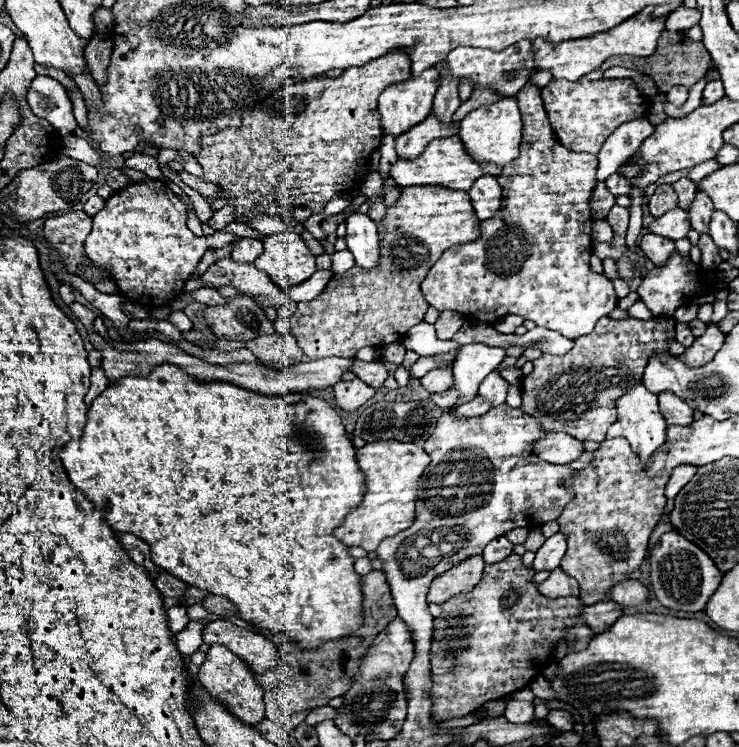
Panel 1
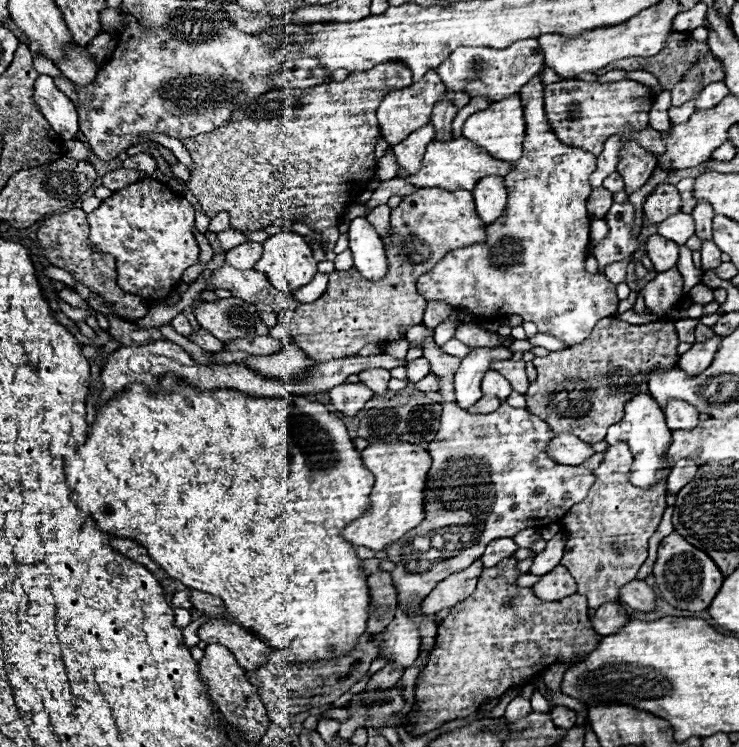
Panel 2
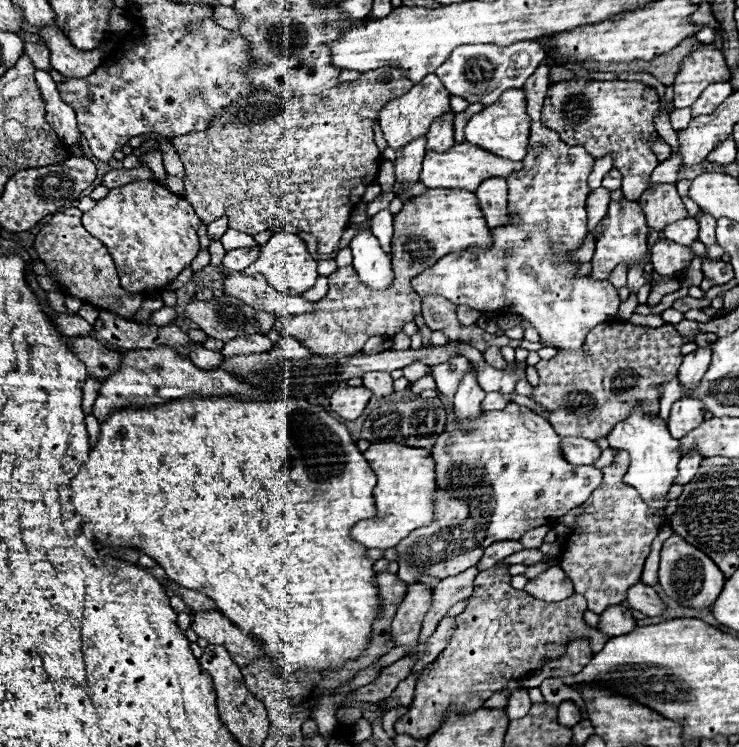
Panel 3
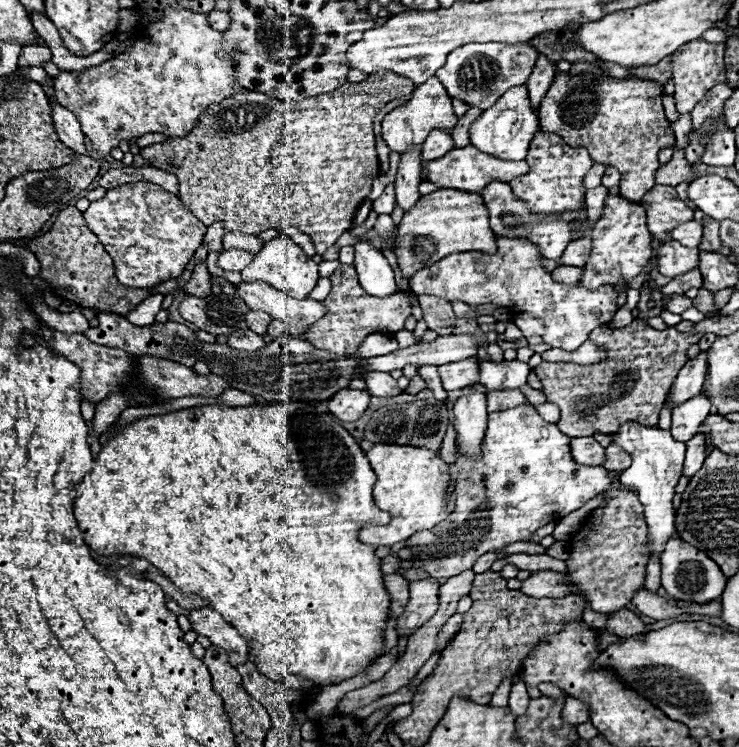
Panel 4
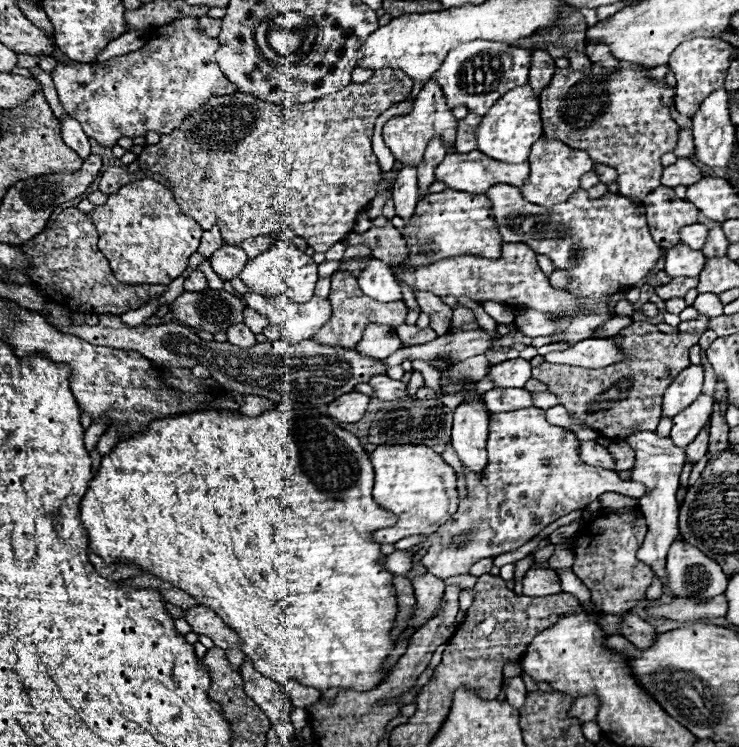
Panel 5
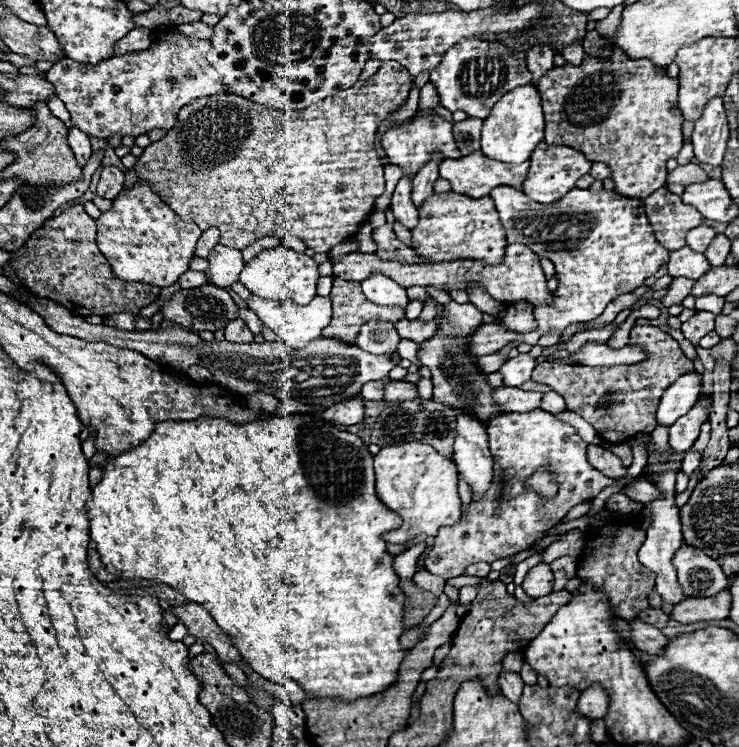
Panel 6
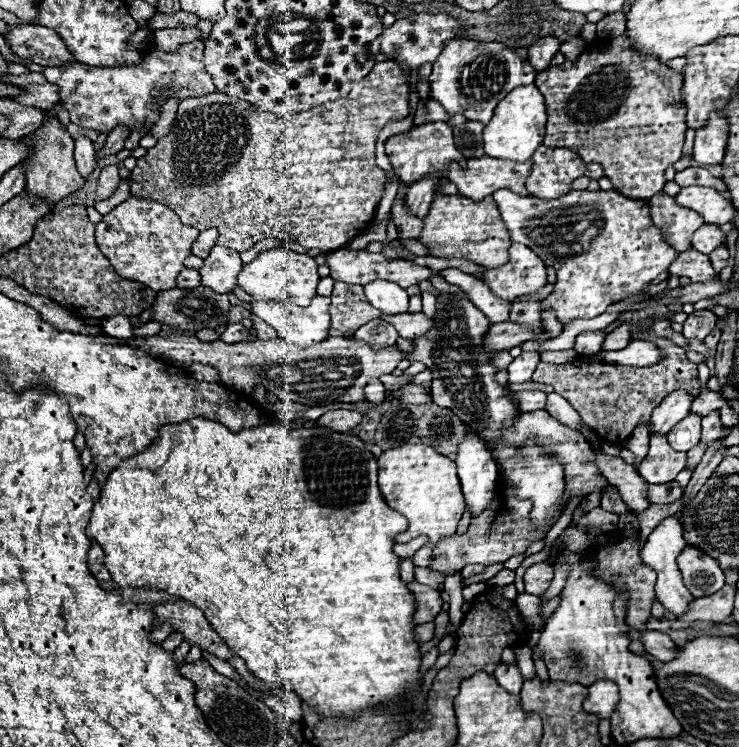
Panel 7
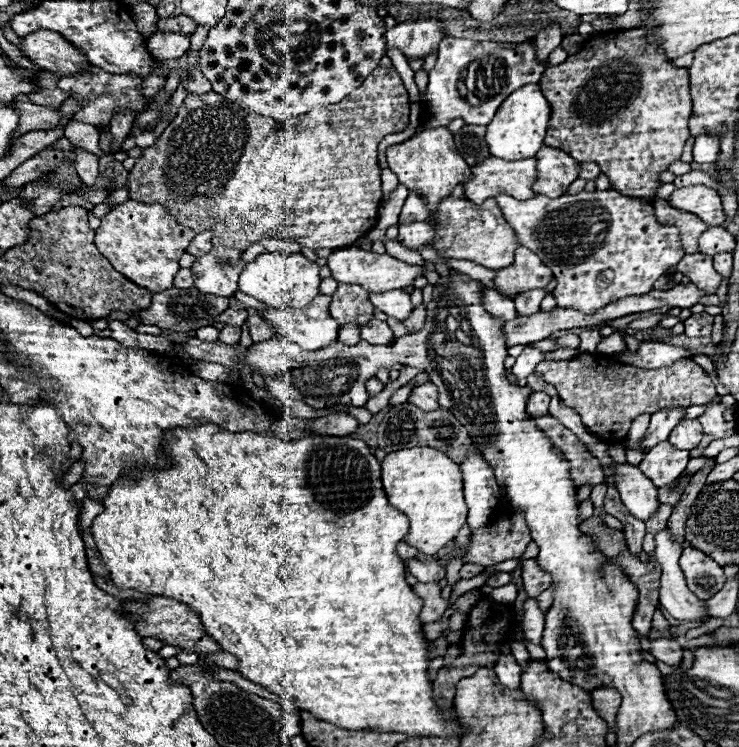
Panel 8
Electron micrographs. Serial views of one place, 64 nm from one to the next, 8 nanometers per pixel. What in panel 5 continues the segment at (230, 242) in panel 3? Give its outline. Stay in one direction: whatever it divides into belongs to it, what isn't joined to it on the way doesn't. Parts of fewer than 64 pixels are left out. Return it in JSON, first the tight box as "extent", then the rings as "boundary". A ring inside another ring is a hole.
{"extent":[239,236,275,259],"boundary":[[[258,236],[256,238],[248,238],[242,241],[239,247],[243,248],[249,259],[253,259],[275,242],[275,238],[271,238],[269,236]]]}

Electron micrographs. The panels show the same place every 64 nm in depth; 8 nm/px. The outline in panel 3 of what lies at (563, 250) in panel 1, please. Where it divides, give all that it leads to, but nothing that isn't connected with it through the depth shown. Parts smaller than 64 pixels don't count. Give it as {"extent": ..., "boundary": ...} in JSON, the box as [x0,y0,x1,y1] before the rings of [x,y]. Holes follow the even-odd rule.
{"extent":[412,64,620,350],"boundary":[[[540,64],[538,70],[526,80],[526,112],[530,116],[530,140],[526,148],[526,156],[522,160],[524,168],[520,172],[512,172],[508,176],[508,208],[512,220],[506,226],[490,230],[492,248],[466,248],[460,252],[452,252],[442,256],[432,268],[424,270],[412,280],[414,290],[420,296],[442,296],[454,304],[464,304],[484,314],[520,314],[528,320],[538,332],[542,340],[554,344],[554,348],[576,350],[584,344],[586,334],[600,322],[614,320],[620,298],[616,288],[608,280],[592,280],[590,276],[576,276],[578,262],[564,260],[568,254],[578,250],[588,236],[588,218],[586,218],[586,198],[590,194],[588,174],[594,168],[594,158],[582,146],[568,146],[560,140],[560,136],[546,128],[540,120],[542,102],[548,90],[548,64]]]}

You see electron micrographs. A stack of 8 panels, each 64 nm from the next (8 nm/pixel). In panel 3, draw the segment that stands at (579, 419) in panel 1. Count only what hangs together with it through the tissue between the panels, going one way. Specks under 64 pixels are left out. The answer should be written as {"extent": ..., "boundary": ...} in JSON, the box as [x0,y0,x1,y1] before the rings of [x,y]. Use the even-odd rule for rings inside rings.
{"extent":[532,320,684,440],"boundary":[[[608,320],[588,332],[582,348],[572,352],[558,350],[552,360],[540,360],[536,364],[540,384],[532,388],[532,400],[548,410],[548,422],[558,436],[598,440],[640,402],[648,412],[658,412],[658,384],[678,374],[682,364],[680,346],[684,342],[672,324],[648,328]]]}

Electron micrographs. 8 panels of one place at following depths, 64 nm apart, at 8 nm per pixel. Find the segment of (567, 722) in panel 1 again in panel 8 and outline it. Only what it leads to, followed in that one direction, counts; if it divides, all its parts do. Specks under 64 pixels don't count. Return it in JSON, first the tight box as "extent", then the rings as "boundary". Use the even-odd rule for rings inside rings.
{"extent":[590,686,622,728],"boundary":[[[600,686],[600,688],[594,688],[590,694],[592,694],[592,708],[596,708],[600,712],[600,716],[604,716],[604,720],[608,722],[608,726],[614,728],[618,706],[622,702],[622,698],[616,692],[616,688],[612,688],[612,686]]]}

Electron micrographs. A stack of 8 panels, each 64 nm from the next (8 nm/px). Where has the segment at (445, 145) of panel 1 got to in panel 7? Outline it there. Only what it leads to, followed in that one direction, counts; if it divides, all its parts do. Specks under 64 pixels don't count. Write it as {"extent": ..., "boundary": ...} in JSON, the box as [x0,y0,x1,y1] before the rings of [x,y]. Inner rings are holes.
{"extent":[444,156,532,202],"boundary":[[[482,156],[482,158],[470,158],[466,162],[466,168],[460,168],[456,162],[450,162],[444,176],[458,186],[460,196],[466,196],[466,198],[472,198],[472,200],[480,202],[482,198],[492,196],[500,188],[508,188],[508,190],[512,190],[520,196],[528,196],[528,192],[524,188],[524,182],[530,176],[530,168],[532,168],[532,160],[508,162],[508,160],[496,160],[496,158]]]}

